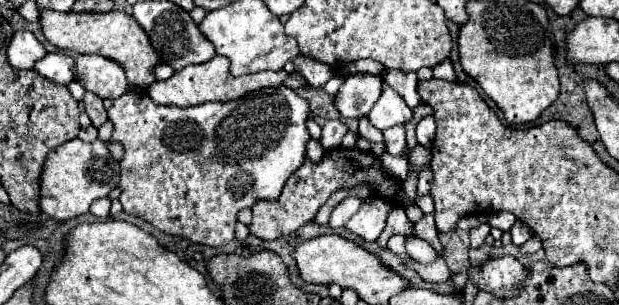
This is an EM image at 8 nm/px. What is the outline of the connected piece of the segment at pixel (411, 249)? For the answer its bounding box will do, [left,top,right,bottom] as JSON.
[407,237,437,263]

